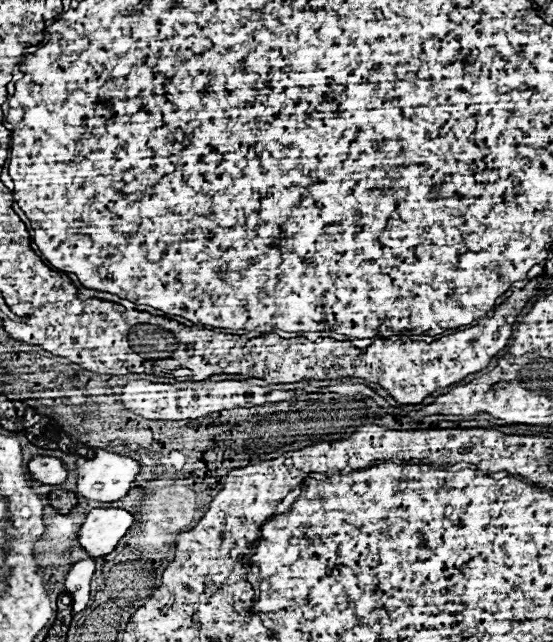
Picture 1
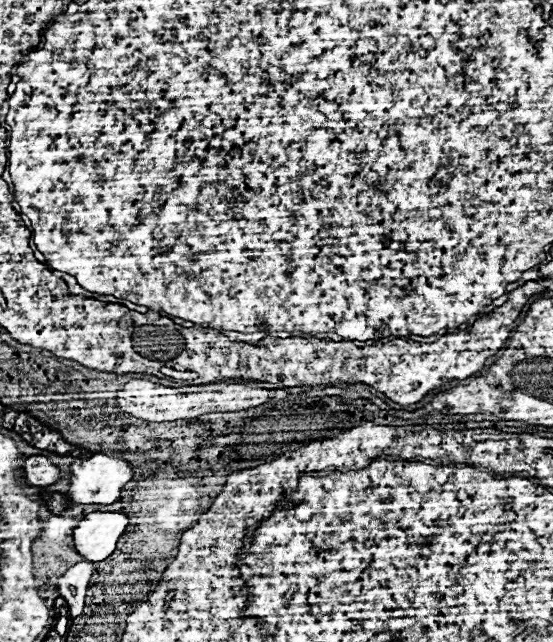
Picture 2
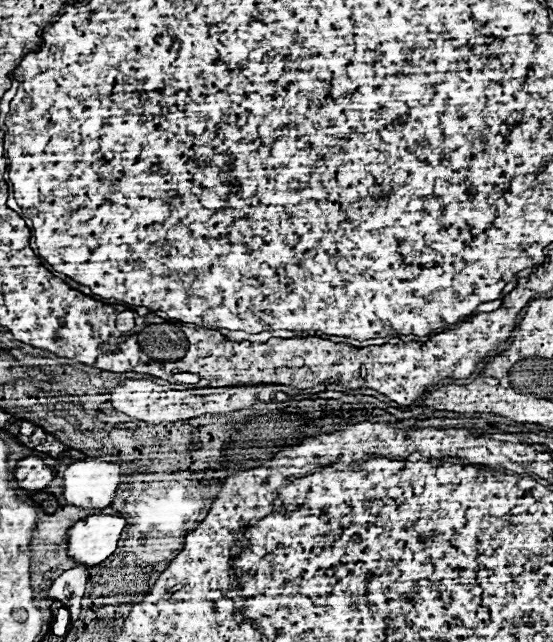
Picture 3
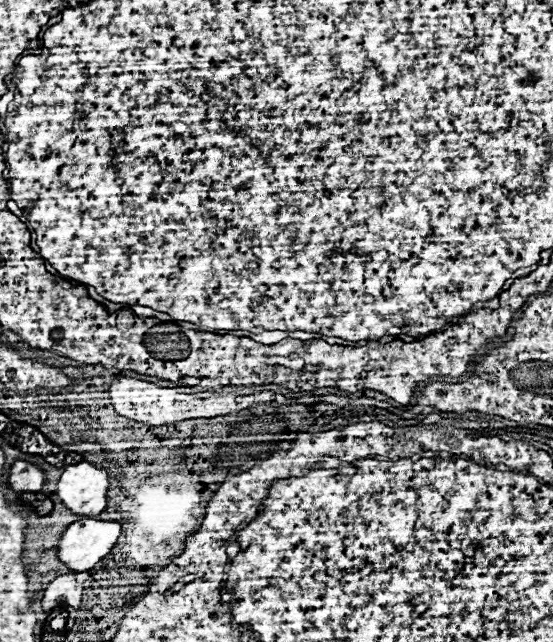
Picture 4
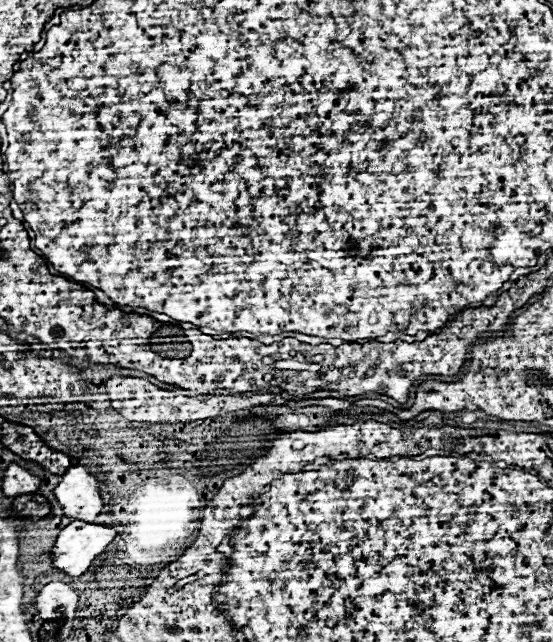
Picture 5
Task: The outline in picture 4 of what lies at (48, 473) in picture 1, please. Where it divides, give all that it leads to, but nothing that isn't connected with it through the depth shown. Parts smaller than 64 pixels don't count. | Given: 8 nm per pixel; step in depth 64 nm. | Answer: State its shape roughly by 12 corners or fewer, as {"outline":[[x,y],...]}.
{"outline":[[24,460],[10,468],[14,492],[40,492],[44,472]]}

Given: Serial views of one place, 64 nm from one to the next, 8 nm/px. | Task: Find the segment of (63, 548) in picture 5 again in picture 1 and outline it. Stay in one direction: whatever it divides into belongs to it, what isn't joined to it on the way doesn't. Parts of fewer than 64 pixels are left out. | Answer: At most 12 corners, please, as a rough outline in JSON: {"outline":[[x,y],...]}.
{"outline":[[94,508],[78,530],[90,558],[116,548],[132,522],[122,508]]}

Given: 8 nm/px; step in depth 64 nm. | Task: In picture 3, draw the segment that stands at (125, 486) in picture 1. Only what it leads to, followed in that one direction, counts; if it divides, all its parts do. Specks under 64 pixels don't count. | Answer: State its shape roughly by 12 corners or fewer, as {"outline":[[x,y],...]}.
{"outline":[[76,460],[62,476],[66,504],[110,506],[118,464]]}

